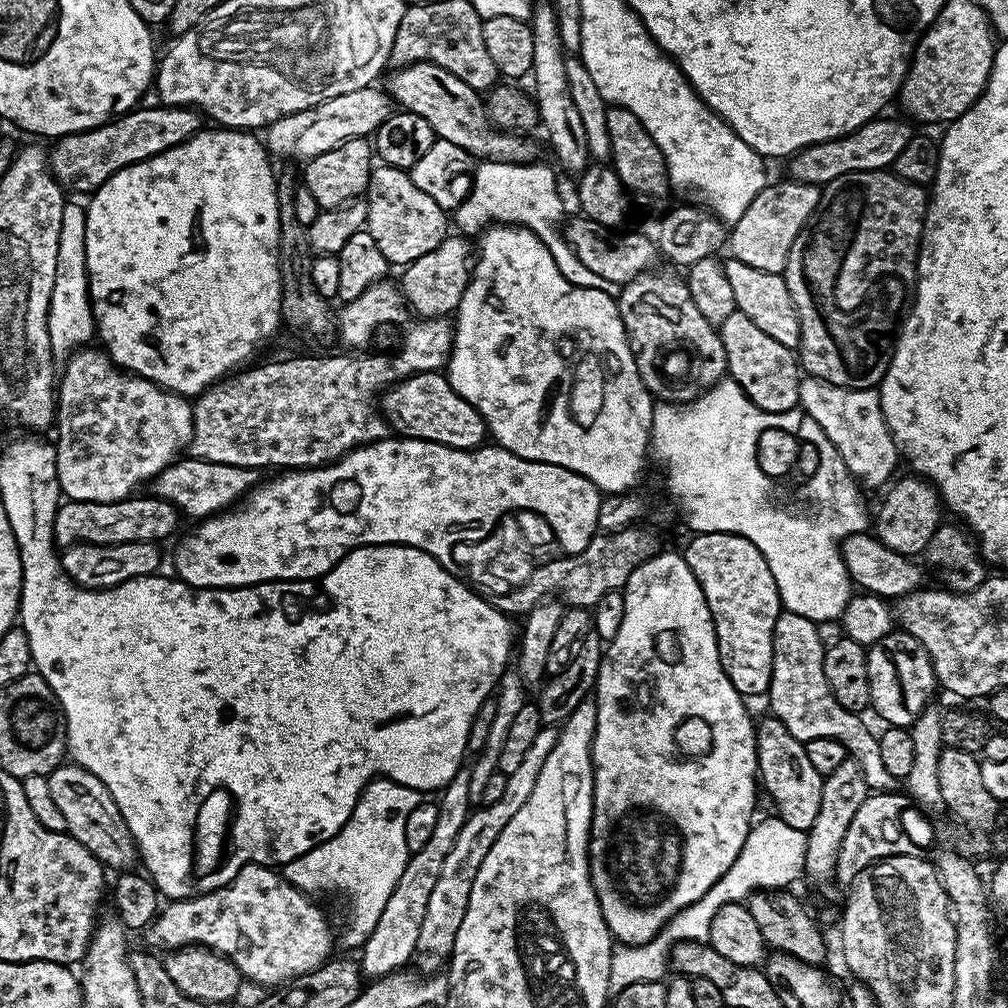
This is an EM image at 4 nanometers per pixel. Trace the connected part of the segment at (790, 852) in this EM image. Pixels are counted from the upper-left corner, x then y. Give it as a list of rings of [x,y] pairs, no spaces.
[[[782,819],[757,821],[746,836],[742,850],[734,865],[710,888],[710,890],[690,906],[680,911],[655,937],[645,946],[617,945],[611,956],[610,982],[608,993],[616,997],[628,986],[644,981],[661,981],[669,971],[671,949],[677,943],[703,943],[707,941],[710,923],[718,910],[726,904],[743,903],[757,891],[779,891],[791,887],[798,878],[802,878],[805,868],[807,833],[794,830]]]

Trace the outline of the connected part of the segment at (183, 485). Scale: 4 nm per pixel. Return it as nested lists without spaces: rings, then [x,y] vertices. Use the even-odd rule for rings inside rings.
[[[195,458],[184,459],[177,459],[176,463],[158,473],[150,486],[154,488],[155,497],[169,500],[185,517],[207,518],[217,515],[239,504],[258,483],[258,472],[254,468],[226,466],[222,462],[206,462]]]

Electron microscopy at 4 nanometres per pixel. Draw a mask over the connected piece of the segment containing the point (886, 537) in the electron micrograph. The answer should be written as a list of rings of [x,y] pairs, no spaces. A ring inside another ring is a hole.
[[[915,474],[907,475],[900,481],[897,479],[883,493],[885,496],[884,501],[880,504],[880,513],[877,516],[875,513],[874,516],[874,535],[881,544],[885,544],[899,556],[916,558],[923,553],[934,530],[942,523],[942,517],[940,517],[942,501],[939,492],[936,491],[936,485],[931,480],[925,480],[923,476]]]

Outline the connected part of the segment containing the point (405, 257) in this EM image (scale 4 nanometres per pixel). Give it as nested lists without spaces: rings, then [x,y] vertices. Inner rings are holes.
[[[389,164],[373,167],[368,180],[368,223],[366,230],[378,242],[378,250],[388,259],[389,265],[407,266],[434,250],[450,232],[450,216],[438,206],[430,194],[414,186],[411,175],[403,168],[391,168]]]

